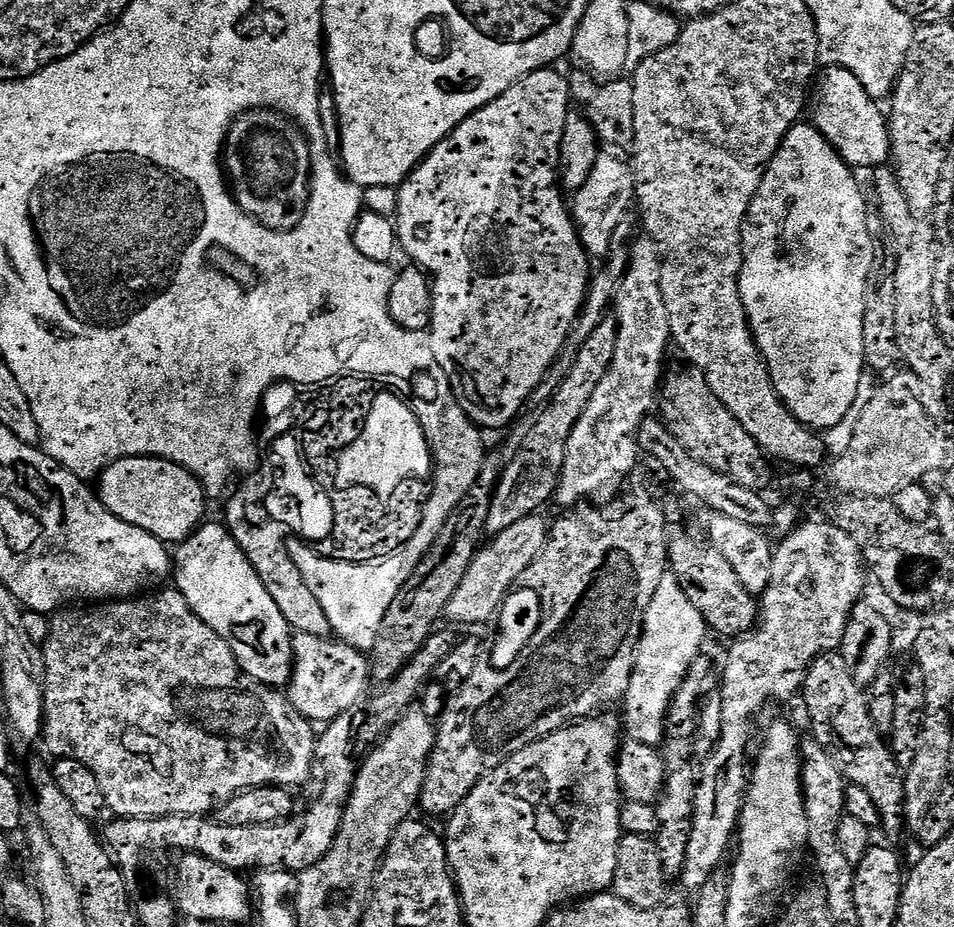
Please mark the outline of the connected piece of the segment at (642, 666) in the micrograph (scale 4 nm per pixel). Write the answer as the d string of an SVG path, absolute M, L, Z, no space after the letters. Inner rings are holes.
M666 574L662 578L662 582L658 582L658 590L654 590L654 598L650 598L650 606L644 612L644 623L640 630L640 639L636 641L636 661L634 662L634 670L630 678L630 686L626 690L622 701L624 707L624 720L622 716L622 728L626 733L627 739L638 742L639 744L651 744L653 746L659 745L664 738L664 719L668 713L670 702L674 698L674 694L678 690L678 686L684 681L684 675L688 673L688 667L701 655L700 647L704 644L704 632L706 633L706 625L702 614L698 614L698 610L694 610L694 604L686 598L686 594L682 590L680 584L671 574Z

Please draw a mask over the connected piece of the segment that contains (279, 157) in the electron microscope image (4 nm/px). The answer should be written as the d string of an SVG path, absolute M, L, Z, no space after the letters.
M257 110L245 112L228 129L222 153L222 167L230 181L234 199L247 216L252 216L262 226L275 232L288 232L300 225L302 214L308 205L308 181L310 179L310 152L303 133L292 121L278 112Z

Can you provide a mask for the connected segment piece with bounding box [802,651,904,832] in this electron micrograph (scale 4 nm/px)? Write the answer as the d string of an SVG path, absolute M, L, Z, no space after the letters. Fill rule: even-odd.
M839 651L825 652L809 665L804 676L803 698L808 720L812 723L811 739L822 746L849 785L864 788L865 794L872 799L868 799L871 807L879 812L882 827L888 832L898 831L904 814L902 768L896 763L885 737L871 721L861 685L852 680Z

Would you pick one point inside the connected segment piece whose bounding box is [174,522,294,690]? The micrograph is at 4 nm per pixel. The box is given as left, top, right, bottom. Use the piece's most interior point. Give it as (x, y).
(216, 580)

